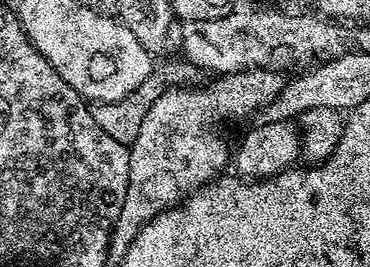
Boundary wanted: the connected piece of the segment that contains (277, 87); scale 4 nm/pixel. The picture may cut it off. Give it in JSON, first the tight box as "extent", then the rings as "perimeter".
{"extent":[128,68,283,204],"perimeter":[[[262,68],[259,70],[245,70],[242,74],[223,74],[217,77],[214,77],[213,82],[209,82],[206,86],[197,86],[194,85],[190,88],[188,85],[176,86],[171,90],[168,90],[159,96],[159,100],[151,106],[149,112],[147,112],[146,119],[143,120],[143,129],[139,132],[139,136],[136,140],[131,143],[131,149],[129,152],[129,159],[131,160],[131,172],[129,173],[129,197],[128,201],[133,202],[165,202],[161,204],[184,204],[188,198],[193,194],[198,194],[201,189],[205,186],[208,186],[211,182],[216,182],[218,178],[222,177],[225,165],[230,165],[231,162],[231,146],[229,150],[229,142],[225,138],[221,138],[221,125],[224,124],[228,118],[241,118],[244,114],[253,114],[260,111],[262,108],[269,105],[274,98],[277,97],[277,93],[280,92],[283,85],[282,75],[277,72],[270,72],[268,69]]]}

